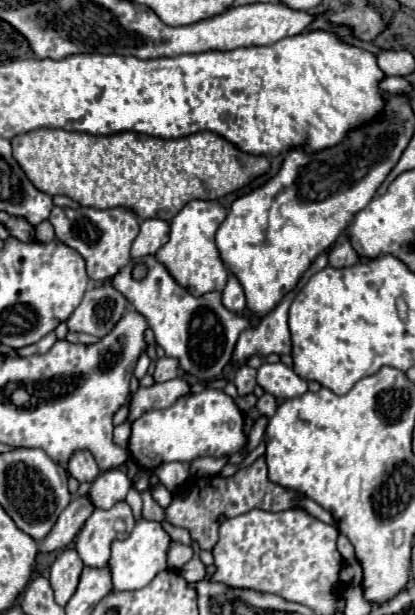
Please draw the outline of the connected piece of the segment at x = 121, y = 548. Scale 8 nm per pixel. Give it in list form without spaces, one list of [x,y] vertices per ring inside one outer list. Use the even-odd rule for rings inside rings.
[[[137,520],[133,532],[125,540],[115,540],[111,544],[111,558],[109,558],[109,570],[113,576],[113,592],[123,590],[139,590],[147,586],[155,574],[163,572],[167,568],[167,546],[171,542],[171,536],[161,528],[157,522]]]

